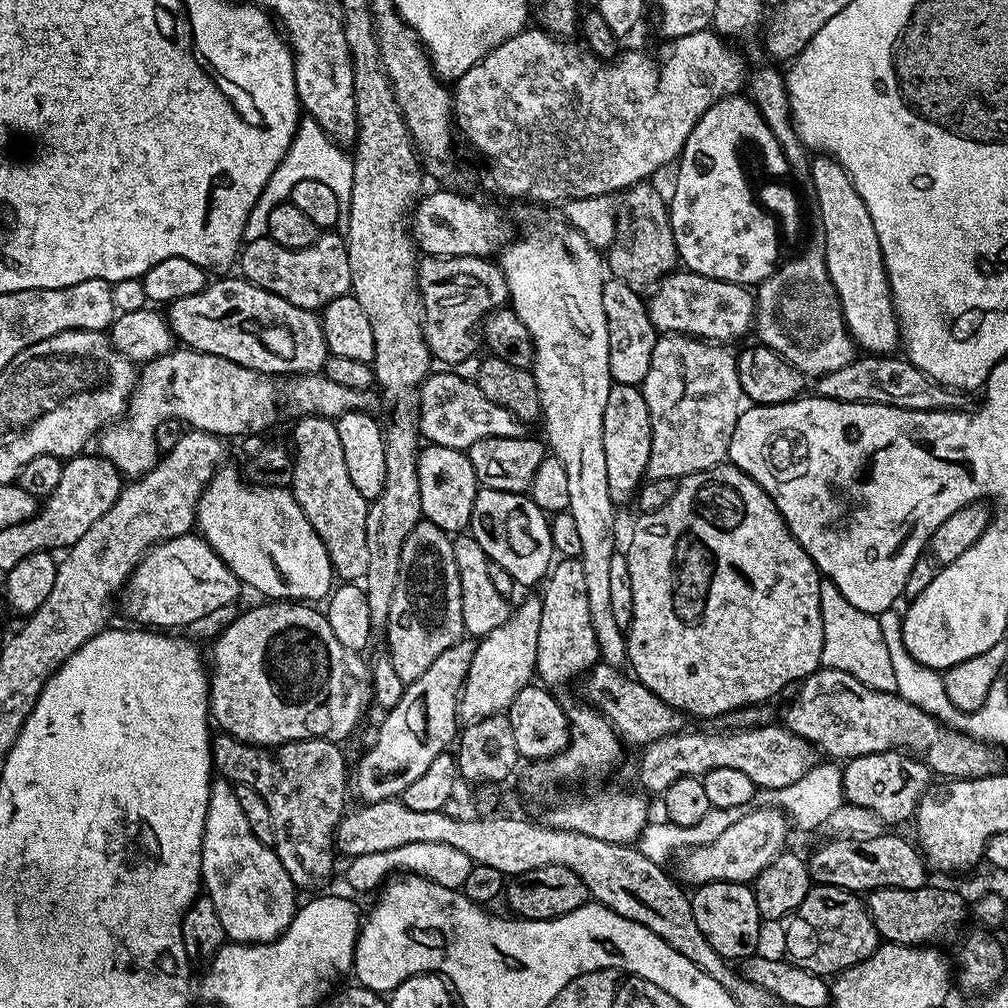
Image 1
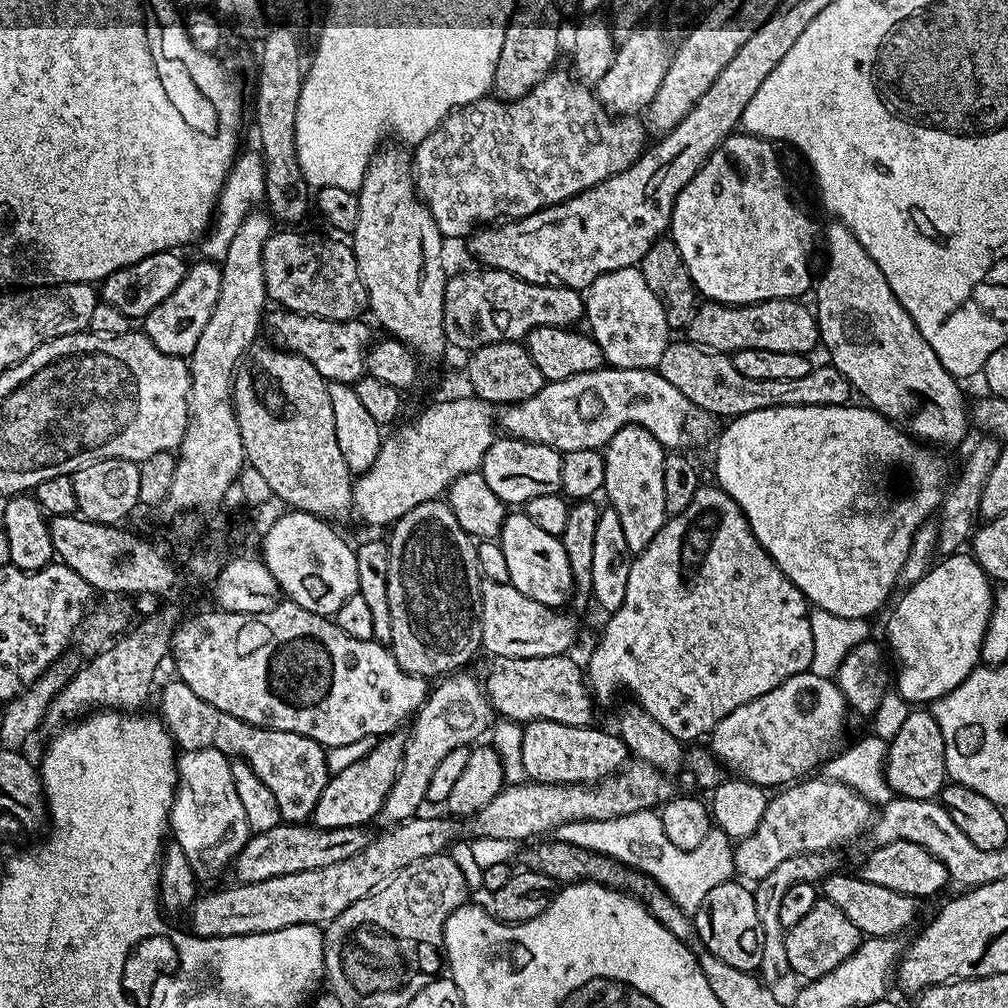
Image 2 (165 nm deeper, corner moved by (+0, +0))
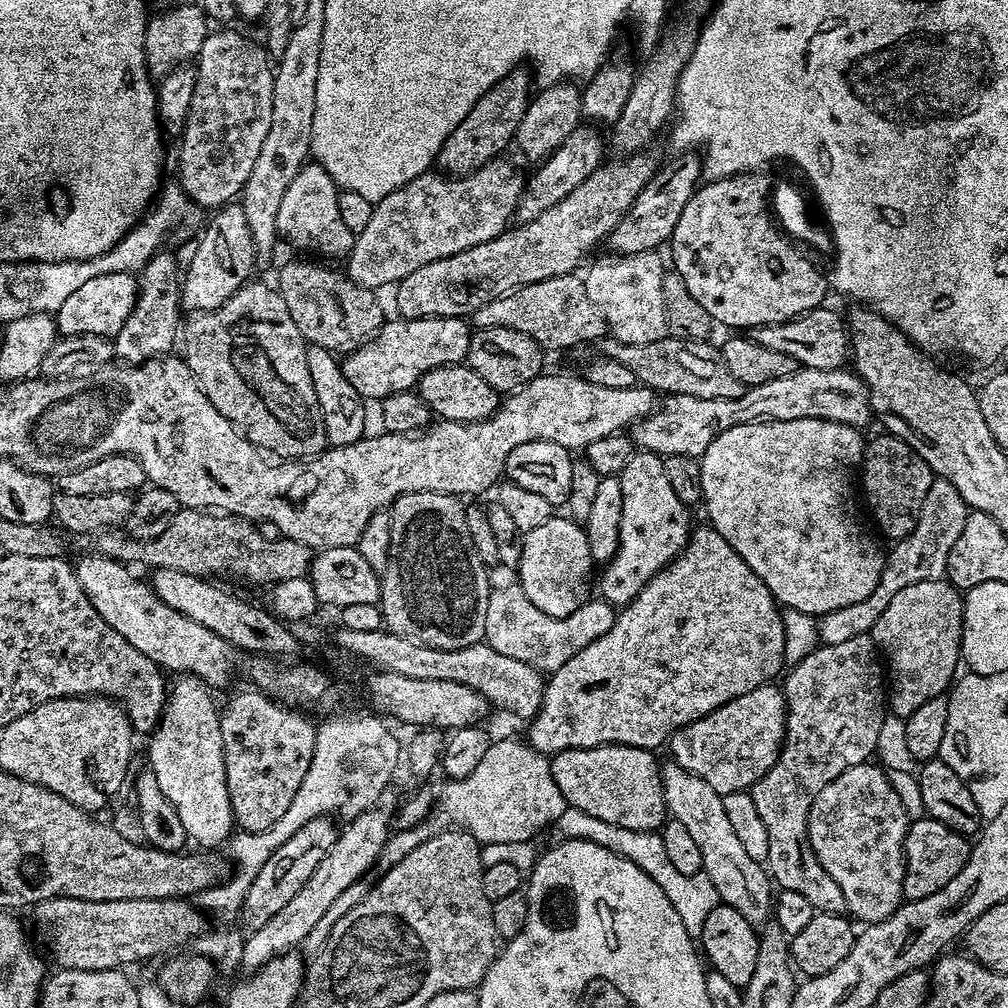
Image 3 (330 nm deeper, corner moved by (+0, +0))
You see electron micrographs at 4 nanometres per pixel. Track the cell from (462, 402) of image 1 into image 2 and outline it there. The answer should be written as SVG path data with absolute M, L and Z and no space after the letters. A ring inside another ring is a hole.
M605 366L594 370L593 372L583 372L582 374L574 374L570 378L562 378L561 380L550 380L545 383L542 390L538 390L538 394L534 394L534 398L526 398L517 404L505 404L499 409L498 424L501 429L504 428L509 437L514 440L529 440L530 442L538 442L542 446L550 446L558 453L573 452L574 450L590 450L591 448L600 450L605 444L610 442L610 438L614 438L614 434L618 434L618 430L622 430L622 426L627 424L637 424L646 430L650 430L650 434L654 434L654 438L658 438L658 442L666 450L688 450L684 448L696 448L699 444L715 441L718 436L717 417L711 416L706 410L702 410L698 406L694 406L690 402L690 398L686 398L686 394L682 394L682 390L678 390L674 386L670 386L670 382L666 382L666 378L662 378L662 374L658 370L650 368L614 368Z

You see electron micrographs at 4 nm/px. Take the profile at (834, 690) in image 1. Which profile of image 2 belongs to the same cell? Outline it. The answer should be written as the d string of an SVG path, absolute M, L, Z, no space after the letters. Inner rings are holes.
M812 671L794 674L794 678L786 678L774 690L754 698L754 702L726 714L710 733L710 751L739 779L776 790L815 773L812 771L817 771L841 747L847 716L850 709L835 679L819 677Z

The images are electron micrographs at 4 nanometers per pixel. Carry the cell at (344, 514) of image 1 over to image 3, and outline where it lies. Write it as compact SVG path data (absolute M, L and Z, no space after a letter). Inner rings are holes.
M242 284L225 304L191 316L182 332L182 359L192 369L206 398L251 444L276 458L311 458L329 447L318 394L314 394L314 382L310 382L310 369L306 367L308 344L275 287Z

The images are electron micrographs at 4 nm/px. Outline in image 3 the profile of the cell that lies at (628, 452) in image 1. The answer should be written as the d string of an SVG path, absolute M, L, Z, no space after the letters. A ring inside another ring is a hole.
M643 450L633 451L630 462L626 462L626 466L620 472L620 485L622 486L622 518L620 519L620 545L616 551L616 557L613 560L608 561L603 565L601 574L598 576L598 584L600 580L600 592L599 595L603 599L607 600L609 604L613 606L623 606L629 604L635 596L641 592L647 586L647 584L664 569L668 563L675 560L679 556L681 549L688 544L688 538L690 535L690 523L688 524L688 512L690 512L689 505L683 504L678 498L678 494L674 494L674 489L670 487L670 481L666 479L666 470L664 469L664 461L661 457L657 456L654 452L645 452Z

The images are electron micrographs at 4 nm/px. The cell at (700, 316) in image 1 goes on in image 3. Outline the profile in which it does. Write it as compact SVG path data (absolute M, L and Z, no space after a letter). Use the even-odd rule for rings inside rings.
M829 306L812 308L781 324L764 324L761 328L751 329L750 339L762 346L770 346L770 350L782 350L782 354L790 354L797 365L814 370L830 370L845 367L850 356L850 334L846 329L846 320Z

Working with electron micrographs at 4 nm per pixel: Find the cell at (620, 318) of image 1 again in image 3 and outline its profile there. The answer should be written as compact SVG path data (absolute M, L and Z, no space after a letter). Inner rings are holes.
M659 251L630 252L617 255L616 260L596 264L582 279L590 302L598 306L611 339L621 344L658 342L668 335L666 310L662 298L662 282L666 265Z

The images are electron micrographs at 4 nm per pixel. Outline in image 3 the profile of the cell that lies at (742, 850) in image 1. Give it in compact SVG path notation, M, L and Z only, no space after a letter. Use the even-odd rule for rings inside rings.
M872 762L859 764L842 774L838 774L838 778L834 778L834 782L827 784L818 794L818 798L814 798L812 809L808 815L808 841L818 858L818 862L822 862L826 874L830 874L830 878L834 878L834 882L838 882L845 901L850 902L850 912L851 908L853 912L851 912L851 915L857 921L859 921L858 919L864 920L863 923L865 925L876 924L878 921L886 919L890 913L900 907L904 900L904 839L908 833L908 825L910 823L906 810L902 806L902 801L898 798L898 794L894 794L894 786L889 773L887 771L883 772L880 768L875 768L874 765L875 763Z

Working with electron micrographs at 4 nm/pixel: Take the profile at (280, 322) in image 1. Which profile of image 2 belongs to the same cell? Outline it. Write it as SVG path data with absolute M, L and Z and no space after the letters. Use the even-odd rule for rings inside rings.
M287 310L269 311L266 316L266 328L272 331L277 345L286 352L293 352L318 370L325 382L333 384L355 385L366 372L368 350L373 343L374 335L363 324L363 319L327 320L317 316L303 316Z

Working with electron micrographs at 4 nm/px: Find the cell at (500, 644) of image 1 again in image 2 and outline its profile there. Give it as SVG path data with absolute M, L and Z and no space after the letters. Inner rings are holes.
M457 670L441 679L440 684L429 691L424 704L411 721L412 733L407 733L402 766L396 775L390 794L382 806L378 820L384 826L395 826L403 820L410 820L425 807L426 790L430 786L430 777L450 754L450 750L468 748L475 745L480 735L487 733L494 723L494 709L488 702L488 693L481 681L467 676L467 671Z

